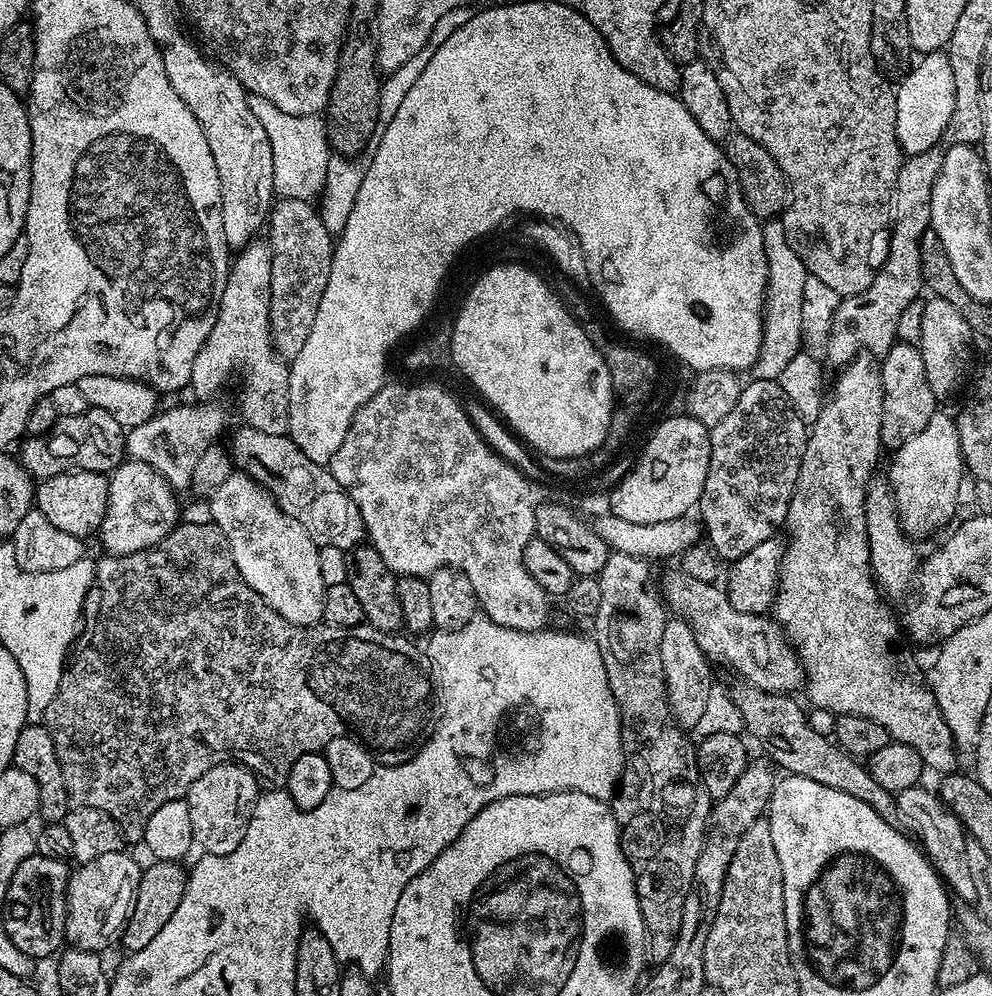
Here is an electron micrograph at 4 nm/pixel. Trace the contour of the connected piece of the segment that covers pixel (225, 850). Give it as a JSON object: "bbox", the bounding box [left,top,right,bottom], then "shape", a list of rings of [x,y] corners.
{"bbox":[186,762,257,856],"shape":[[[229,762],[206,770],[206,774],[202,774],[202,778],[190,786],[186,797],[195,847],[210,856],[221,856],[230,854],[230,850],[238,850],[238,842],[242,842],[246,834],[257,795],[256,776],[242,764]]]}

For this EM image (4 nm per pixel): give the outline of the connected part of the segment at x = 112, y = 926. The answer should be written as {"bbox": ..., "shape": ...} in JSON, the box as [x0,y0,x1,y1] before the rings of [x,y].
{"bbox":[64,850,141,953],"shape":[[[121,850],[111,852],[110,854],[102,854],[98,858],[91,860],[89,864],[81,864],[68,877],[68,921],[66,922],[66,930],[64,931],[67,943],[73,948],[80,948],[84,952],[103,953],[103,948],[108,948],[113,943],[119,941],[121,932],[124,931],[124,923],[128,921],[128,915],[132,913],[132,903],[136,901],[136,891],[138,890],[138,882],[140,881],[141,865],[136,865],[130,857],[127,856],[127,851]]]}

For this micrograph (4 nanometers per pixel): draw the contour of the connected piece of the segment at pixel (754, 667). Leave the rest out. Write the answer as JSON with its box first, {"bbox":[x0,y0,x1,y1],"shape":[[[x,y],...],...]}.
{"bbox":[658,570,805,696],"shape":[[[679,570],[668,572],[659,581],[658,588],[662,593],[662,599],[669,609],[672,608],[677,617],[687,620],[688,625],[694,630],[696,641],[709,661],[717,665],[729,664],[738,675],[741,676],[745,685],[757,688],[763,692],[772,692],[775,696],[796,694],[796,691],[805,687],[804,667],[800,665],[800,658],[796,655],[796,649],[784,635],[784,629],[776,623],[771,615],[765,614],[742,614],[742,610],[734,610],[730,606],[730,598],[723,587],[718,588],[715,583],[707,584],[690,577],[689,574]]]}

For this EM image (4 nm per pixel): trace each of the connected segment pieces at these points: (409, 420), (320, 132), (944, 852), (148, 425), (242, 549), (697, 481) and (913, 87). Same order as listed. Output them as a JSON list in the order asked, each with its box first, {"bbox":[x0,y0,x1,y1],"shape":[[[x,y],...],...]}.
[{"bbox":[330,383,550,632],"shape":[[[385,383],[384,387],[374,394],[360,409],[354,414],[354,422],[350,422],[350,430],[346,430],[346,438],[342,441],[342,446],[338,446],[334,458],[330,465],[330,470],[342,486],[342,490],[358,506],[362,514],[364,531],[367,543],[386,562],[386,566],[397,577],[401,576],[433,576],[442,567],[454,568],[457,572],[463,572],[466,578],[470,578],[470,586],[474,586],[476,591],[477,605],[482,609],[483,615],[487,619],[493,620],[498,626],[503,628],[513,628],[519,632],[539,632],[545,627],[548,620],[548,603],[550,597],[548,593],[530,578],[530,570],[526,570],[524,565],[524,547],[526,542],[530,542],[536,536],[536,504],[532,500],[530,481],[514,465],[503,460],[476,432],[472,425],[471,418],[464,412],[463,405],[459,400],[447,394],[442,394],[435,383],[431,384],[392,384]]]},{"bbox":[248,95,330,201],"shape":[[[254,95],[248,96],[248,105],[250,110],[254,110],[254,118],[262,122],[266,138],[270,138],[270,150],[274,154],[275,195],[286,200],[319,201],[326,186],[326,166],[330,155],[325,121],[320,116],[285,114],[274,106],[274,102],[266,102],[266,98]]]},{"bbox":[895,786,975,897],"shape":[[[925,786],[907,788],[895,793],[896,809],[899,810],[903,823],[909,824],[920,835],[919,847],[927,856],[929,863],[934,865],[945,885],[957,897],[975,897],[974,881],[970,874],[970,865],[966,862],[966,842],[969,837],[958,822],[956,815],[945,806],[935,791]]]},{"bbox":[124,402,228,490],"shape":[[[199,402],[194,405],[177,403],[174,408],[157,411],[142,426],[127,429],[124,451],[138,462],[146,462],[168,480],[173,490],[187,489],[192,483],[194,466],[210,445],[217,443],[228,424],[228,412],[220,402]]]},{"bbox":[207,471,324,628],"shape":[[[233,471],[231,476],[213,490],[207,501],[212,511],[211,523],[217,524],[226,534],[226,542],[230,542],[230,554],[234,554],[234,562],[238,566],[238,574],[260,595],[286,622],[296,624],[300,628],[310,628],[324,620],[324,590],[322,570],[318,566],[319,547],[306,534],[306,526],[298,522],[298,518],[290,518],[276,505],[276,500],[265,492],[260,485],[254,483],[243,472]]]},{"bbox":[608,414,710,524],"shape":[[[681,414],[669,420],[661,419],[661,424],[649,435],[646,450],[637,458],[631,471],[621,478],[620,483],[611,489],[608,504],[611,515],[623,518],[626,522],[649,524],[650,522],[670,522],[687,517],[688,512],[700,503],[702,486],[706,486],[706,474],[710,470],[710,429],[692,416]]]},{"bbox":[896,51,954,158],"shape":[[[947,51],[925,52],[919,59],[920,61],[905,74],[904,81],[896,88],[896,133],[900,150],[908,158],[937,147],[944,139],[950,114],[954,114],[954,70],[950,68]]]}]

